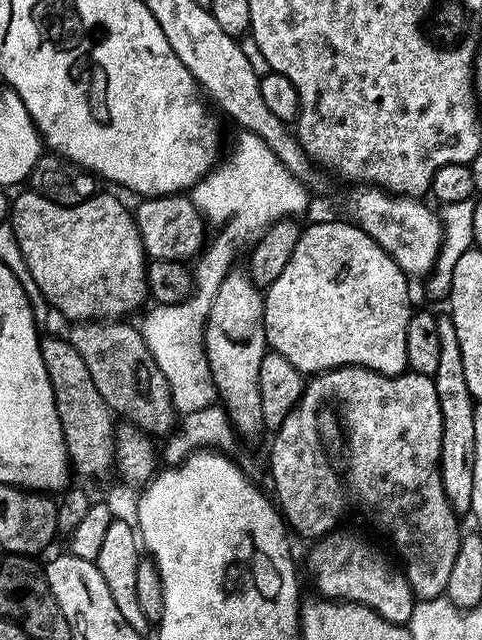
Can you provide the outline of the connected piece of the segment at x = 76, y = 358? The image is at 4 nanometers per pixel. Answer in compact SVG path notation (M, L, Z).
M65 338L41 339L42 359L52 384L52 396L56 400L56 416L60 416L60 428L66 445L66 457L69 465L78 474L86 478L102 478L111 473L115 465L114 443L116 441L115 415L110 406L96 392L92 376L84 365L84 360L76 348Z

